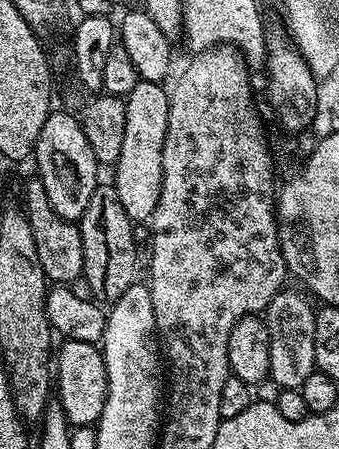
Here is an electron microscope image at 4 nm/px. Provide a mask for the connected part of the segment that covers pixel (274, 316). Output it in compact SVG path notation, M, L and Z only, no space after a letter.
M282 288L275 299L271 299L263 314L271 351L268 380L274 381L278 390L300 389L307 375L315 371L315 305L304 292L296 293L289 288Z

